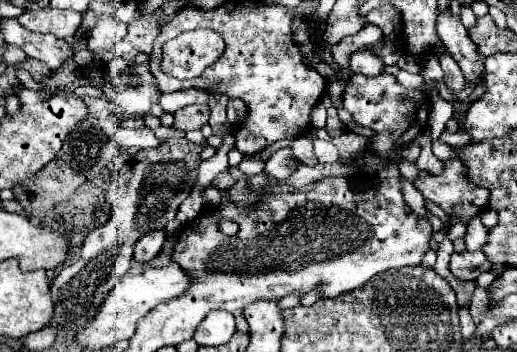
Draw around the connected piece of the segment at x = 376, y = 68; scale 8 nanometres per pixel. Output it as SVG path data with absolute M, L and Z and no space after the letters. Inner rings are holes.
M371 50L353 52L349 58L351 72L365 74L365 76L379 76L383 72L383 62Z

